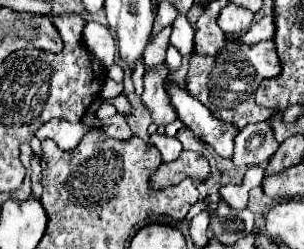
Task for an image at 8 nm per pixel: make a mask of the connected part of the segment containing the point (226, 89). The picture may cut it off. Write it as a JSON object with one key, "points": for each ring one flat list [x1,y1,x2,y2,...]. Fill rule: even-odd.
{"points":[[229,41,213,59,193,53,191,67,187,75,187,89,195,99,199,99,217,119,233,123,233,127,243,129,251,123,269,119,271,111,255,103,253,91,263,79,277,77,281,73,281,63,273,51,273,41,259,41,255,45,239,45]]}

